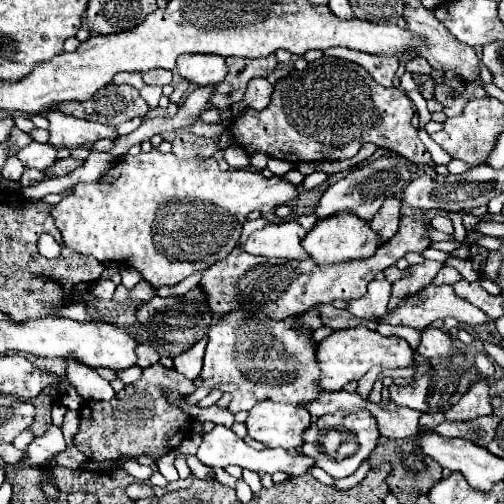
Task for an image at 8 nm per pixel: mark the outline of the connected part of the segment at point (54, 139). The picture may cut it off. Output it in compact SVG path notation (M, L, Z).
M55 108L45 112L49 122L49 144L55 148L77 148L91 146L101 138L117 138L115 128L105 124L95 124L91 120L79 120L75 116L65 116Z

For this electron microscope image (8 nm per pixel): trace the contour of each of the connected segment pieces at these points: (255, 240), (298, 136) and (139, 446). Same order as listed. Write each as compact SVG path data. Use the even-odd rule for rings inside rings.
M295 220L283 224L267 224L263 230L257 230L249 236L243 250L265 258L305 260L309 258L309 254L301 246L305 234L305 228Z
M321 58L309 62L305 70L293 70L287 78L275 82L275 90L271 94L271 104L257 112L253 108L243 110L231 122L231 140L233 144L241 146L247 154L263 152L271 158L287 160L293 164L299 162L323 162L323 160L345 160L353 158L365 142L373 142L379 148L387 148L391 152L401 154L409 162L427 164L431 154L425 150L423 142L419 140L417 130L411 126L413 118L413 102L407 94L399 88L383 88L379 86L365 68L353 64L349 60L339 58Z
M153 364L143 370L143 376L125 386L113 400L109 402L85 402L79 410L79 430L73 438L73 444L79 452L83 452L93 462L117 460L121 456L139 456L151 454L161 458L163 454L177 448L183 438L187 438L193 430L193 420L179 408L171 406L163 396L165 390L177 390L187 396L195 392L195 384L181 376L175 370L167 370L163 364ZM191 420L191 424L189 424Z

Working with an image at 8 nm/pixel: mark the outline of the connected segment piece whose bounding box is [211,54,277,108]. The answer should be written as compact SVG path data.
M265 56L265 58L227 58L227 66L229 66L229 74L225 76L223 82L217 84L215 94L211 98L211 102L215 104L215 108L231 108L231 104L241 102L249 80L263 76L267 78L275 66L277 66L277 56Z

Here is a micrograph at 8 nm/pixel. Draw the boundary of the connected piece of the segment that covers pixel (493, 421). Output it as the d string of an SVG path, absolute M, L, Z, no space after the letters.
M491 414L491 416L481 416L481 418L475 418L469 422L459 422L459 424L451 424L445 420L435 430L447 438L463 438L477 446L487 446L495 438L495 430L497 430L499 422L501 420Z

